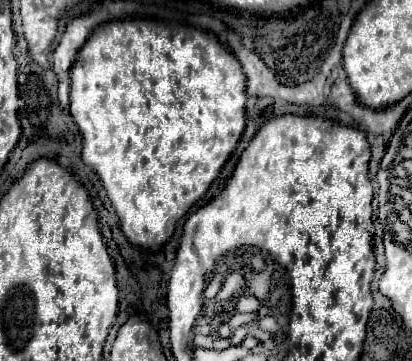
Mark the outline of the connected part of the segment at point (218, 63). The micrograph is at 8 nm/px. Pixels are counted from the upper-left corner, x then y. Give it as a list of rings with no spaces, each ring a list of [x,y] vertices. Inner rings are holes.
[[[138,16],[123,18],[123,20],[109,20],[97,26],[95,32],[89,36],[89,40],[83,44],[71,68],[71,92],[69,92],[71,116],[83,136],[83,154],[81,154],[83,162],[101,178],[105,192],[119,216],[121,230],[131,244],[145,250],[159,250],[161,244],[173,236],[175,224],[179,222],[179,218],[187,214],[187,210],[207,192],[209,184],[219,176],[221,166],[227,162],[229,154],[235,150],[245,130],[245,104],[247,104],[245,86],[247,86],[247,78],[235,54],[225,44],[221,44],[215,38],[215,34],[195,26],[173,26],[159,20],[147,20]]]

